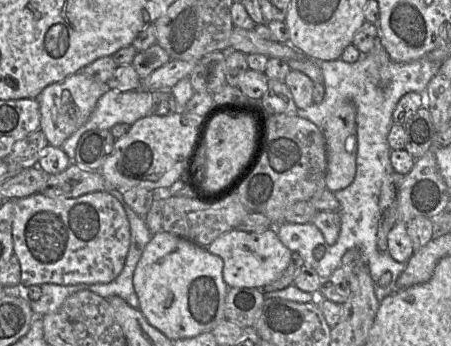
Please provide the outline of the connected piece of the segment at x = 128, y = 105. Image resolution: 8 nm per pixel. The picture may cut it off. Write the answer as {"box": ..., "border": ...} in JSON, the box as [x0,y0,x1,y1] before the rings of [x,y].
{"box":[61,89,152,163],"border":[[[109,89],[97,101],[89,119],[70,135],[61,148],[74,163],[76,147],[82,135],[94,129],[110,130],[118,123],[134,124],[150,114],[152,91]]]}

